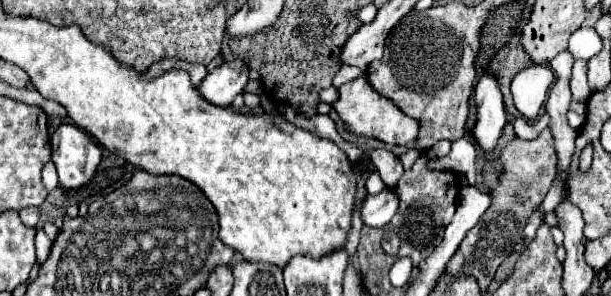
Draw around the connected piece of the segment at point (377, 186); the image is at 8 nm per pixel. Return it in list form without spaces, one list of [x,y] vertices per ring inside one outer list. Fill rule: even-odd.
[[[372,171],[372,173],[370,173],[370,177],[368,177],[368,181],[366,181],[366,189],[368,189],[370,195],[380,193],[380,191],[384,189],[384,181],[382,181],[382,177],[380,177],[378,171]]]

